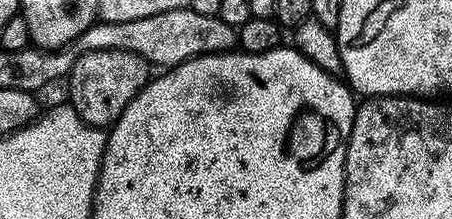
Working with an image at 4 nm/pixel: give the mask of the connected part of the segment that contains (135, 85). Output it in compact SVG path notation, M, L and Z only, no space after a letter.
M97 50L80 54L66 83L71 93L69 104L91 126L110 128L125 108L149 81L149 63L141 56L125 50Z

